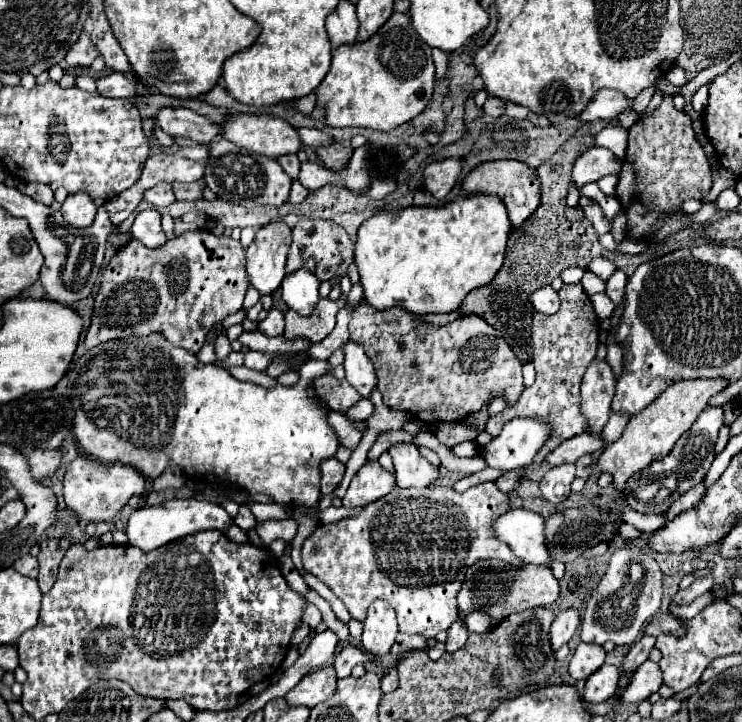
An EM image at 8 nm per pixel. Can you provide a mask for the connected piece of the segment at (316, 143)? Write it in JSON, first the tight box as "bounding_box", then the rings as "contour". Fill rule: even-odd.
{"bounding_box":[298,129,332,147],"contour":[[[298,129],[298,137],[304,147],[320,147],[320,145],[326,145],[332,141],[326,133],[316,131],[316,129]]]}

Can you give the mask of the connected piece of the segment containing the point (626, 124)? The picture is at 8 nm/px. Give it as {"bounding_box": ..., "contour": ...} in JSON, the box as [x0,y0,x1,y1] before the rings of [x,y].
{"bounding_box":[616,107,638,131],"contour":[[[632,107],[624,109],[624,111],[618,115],[618,119],[616,119],[618,127],[622,127],[622,129],[626,129],[626,131],[628,131],[636,121],[638,121],[638,113],[636,113]]]}

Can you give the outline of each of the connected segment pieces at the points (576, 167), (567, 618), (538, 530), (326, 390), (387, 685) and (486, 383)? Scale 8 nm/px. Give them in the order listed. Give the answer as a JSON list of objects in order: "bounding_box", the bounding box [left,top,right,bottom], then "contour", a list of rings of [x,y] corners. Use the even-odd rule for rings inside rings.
[{"bounding_box":[572,147,620,185],"contour":[[[592,147],[584,151],[572,163],[572,179],[578,185],[588,181],[598,181],[608,173],[618,175],[618,171],[620,171],[620,163],[616,161],[616,157],[602,147]]]},{"bounding_box":[550,609,582,649],"contour":[[[576,609],[560,611],[554,619],[554,627],[550,629],[550,643],[554,643],[554,649],[560,649],[564,643],[568,643],[580,625],[582,617]]]},{"bounding_box":[492,509,550,563],"contour":[[[510,509],[506,515],[500,515],[492,531],[496,539],[506,543],[510,551],[526,563],[550,563],[550,555],[546,551],[542,539],[542,523],[544,519],[528,509]]]},{"bounding_box":[314,373,362,413],"contour":[[[326,373],[318,379],[314,379],[314,389],[318,393],[318,397],[332,409],[332,411],[340,411],[346,413],[352,405],[356,405],[362,395],[350,387],[350,383],[346,383],[346,379],[336,379],[332,373]]]},{"bounding_box":[382,669,398,693],"contour":[[[392,669],[382,677],[382,691],[392,693],[396,687],[398,687],[398,673],[396,673],[396,669]]]},{"bounding_box":[350,305,524,425],"contour":[[[370,305],[358,307],[350,321],[350,339],[360,343],[374,363],[378,377],[378,391],[382,393],[384,405],[390,409],[400,409],[424,421],[428,425],[438,421],[462,421],[470,413],[476,413],[492,399],[492,393],[502,393],[506,403],[516,403],[522,395],[524,379],[522,365],[510,345],[478,315],[460,317],[448,325],[434,327],[416,321],[412,315],[400,307],[378,311]]]}]

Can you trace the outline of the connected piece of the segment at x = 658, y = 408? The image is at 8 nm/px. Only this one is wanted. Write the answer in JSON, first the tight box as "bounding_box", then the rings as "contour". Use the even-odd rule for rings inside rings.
{"bounding_box":[596,379,726,491],"contour":[[[716,379],[676,381],[662,395],[658,395],[644,411],[640,411],[638,415],[634,415],[628,421],[622,437],[616,443],[612,443],[610,447],[606,447],[602,451],[602,455],[598,457],[598,463],[596,463],[598,471],[610,473],[612,487],[622,491],[626,487],[626,481],[636,471],[642,471],[648,463],[652,463],[656,459],[664,459],[666,453],[670,453],[674,443],[680,439],[680,435],[686,433],[692,427],[692,423],[698,419],[698,415],[706,407],[708,399],[712,395],[720,393],[724,387],[726,387],[724,379],[720,379],[720,381],[716,381]]]}

